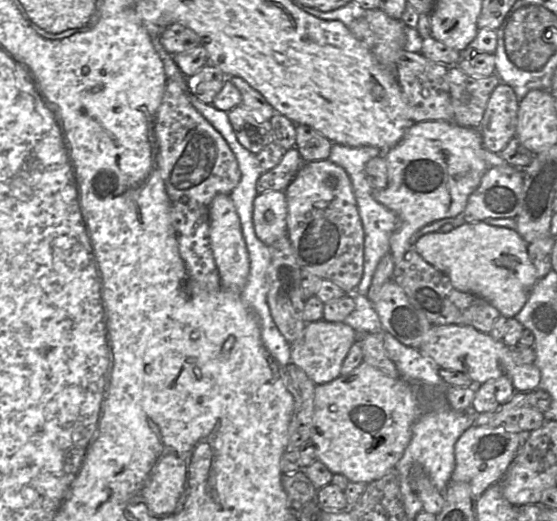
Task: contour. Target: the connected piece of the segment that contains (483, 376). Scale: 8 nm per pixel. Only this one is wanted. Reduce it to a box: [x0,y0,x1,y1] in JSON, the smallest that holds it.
[418,325,541,392]

